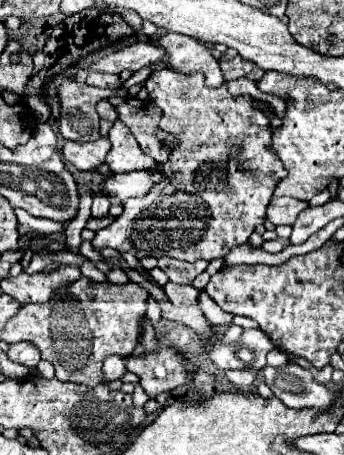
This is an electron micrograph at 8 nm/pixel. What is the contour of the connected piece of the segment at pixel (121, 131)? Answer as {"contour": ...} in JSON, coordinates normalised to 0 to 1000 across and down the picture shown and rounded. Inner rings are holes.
{"contour":[[[349,264],[331,268],[331,277],[320,281],[314,303],[326,312],[326,325],[314,334],[308,360],[320,365],[326,378],[366,382],[366,378],[384,378],[384,374],[453,365],[453,356],[407,330],[395,303],[372,286],[372,277],[355,273]]]}

